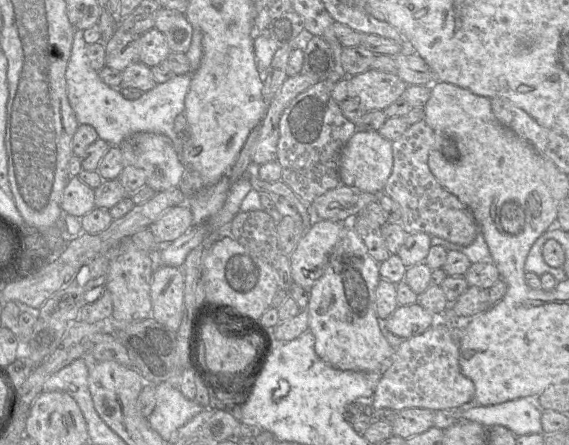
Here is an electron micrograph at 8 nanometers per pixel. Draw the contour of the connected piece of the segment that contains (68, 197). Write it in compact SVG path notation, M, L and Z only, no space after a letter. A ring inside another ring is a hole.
M78 176L71 177L61 202L64 214L82 217L95 208L95 189L83 183Z

